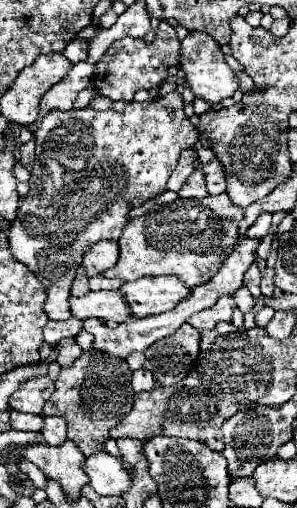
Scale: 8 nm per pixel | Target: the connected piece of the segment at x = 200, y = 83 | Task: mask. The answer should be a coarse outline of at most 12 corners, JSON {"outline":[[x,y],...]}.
{"outline":[[205,32],[181,42],[179,66],[209,104],[239,88],[221,46]]}

